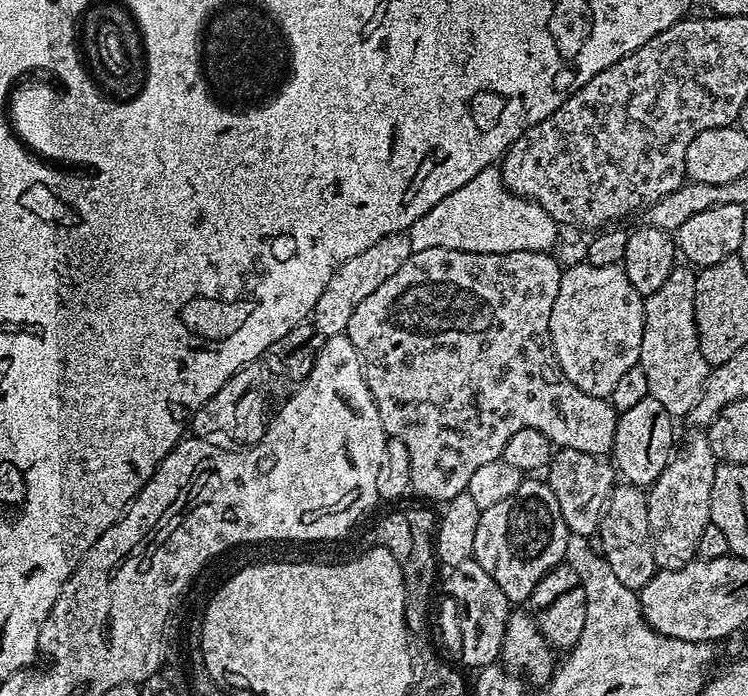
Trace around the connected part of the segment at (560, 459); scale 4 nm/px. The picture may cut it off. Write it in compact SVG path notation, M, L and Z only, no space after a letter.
M569 448L553 451L546 469L546 483L550 490L554 490L554 498L558 498L558 510L562 510L562 518L569 533L574 536L592 538L597 535L600 519L604 516L617 480L617 473L607 459Z

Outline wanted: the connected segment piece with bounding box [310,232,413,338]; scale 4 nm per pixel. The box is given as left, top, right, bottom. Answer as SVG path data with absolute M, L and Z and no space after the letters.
M395 232L374 242L374 246L369 246L367 250L362 250L362 254L354 254L350 262L342 262L342 266L333 274L330 282L326 282L322 298L318 298L314 306L310 317L312 327L325 338L345 335L357 306L370 294L374 294L374 290L378 290L378 286L382 286L382 282L386 282L390 274L398 274L400 267L412 257L412 254L408 235Z

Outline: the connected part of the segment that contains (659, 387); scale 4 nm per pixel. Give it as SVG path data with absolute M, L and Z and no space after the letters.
M688 266L673 268L670 278L644 302L644 329L638 367L646 370L648 394L653 396L674 418L684 418L702 394L710 366L702 358L694 318L696 272Z

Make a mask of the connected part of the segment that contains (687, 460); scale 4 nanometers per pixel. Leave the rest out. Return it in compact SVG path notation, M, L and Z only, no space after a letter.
M692 435L696 436L689 438L685 448L675 449L674 455L662 470L662 474L646 492L652 547L656 549L656 563L661 569L680 568L683 564L689 564L696 556L698 538L702 538L702 530L706 530L710 522L710 490L714 490L714 470L718 462L710 450L707 435Z

